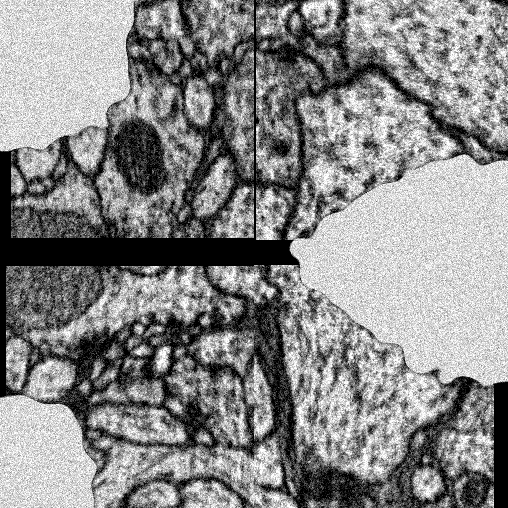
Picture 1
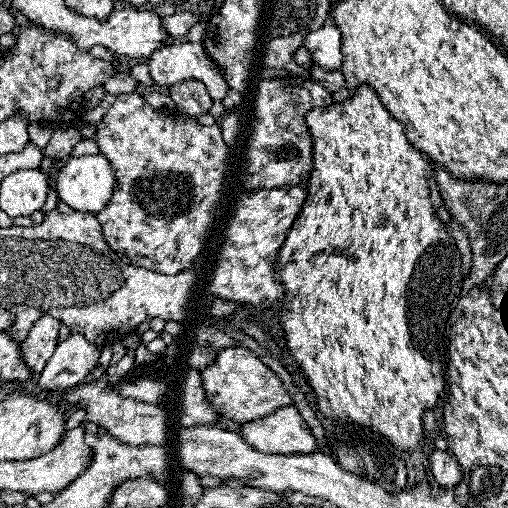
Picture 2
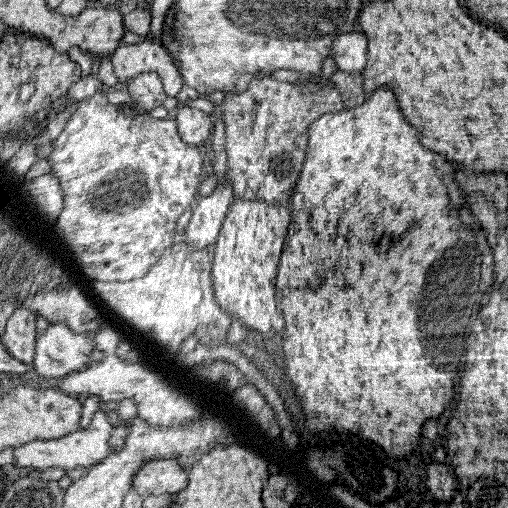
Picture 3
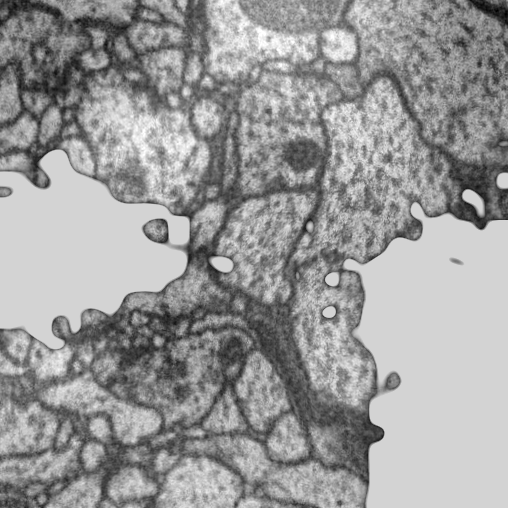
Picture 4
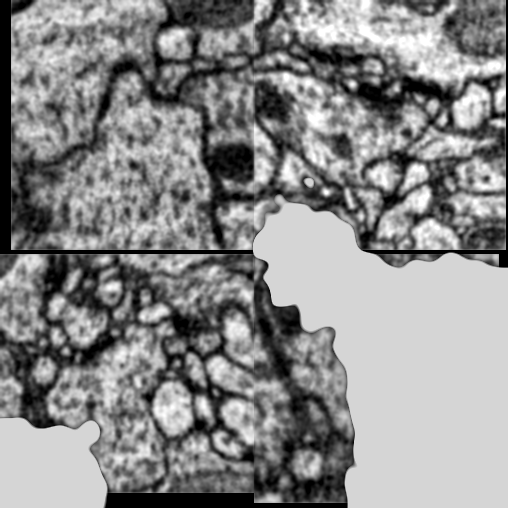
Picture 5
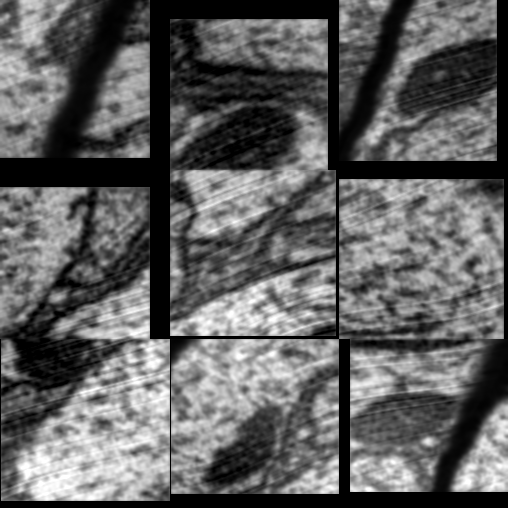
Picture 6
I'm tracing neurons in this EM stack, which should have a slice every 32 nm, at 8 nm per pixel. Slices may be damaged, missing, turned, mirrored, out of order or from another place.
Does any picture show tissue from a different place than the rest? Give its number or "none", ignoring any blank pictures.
6

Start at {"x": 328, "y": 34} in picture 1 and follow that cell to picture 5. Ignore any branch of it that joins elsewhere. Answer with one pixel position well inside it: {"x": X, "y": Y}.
{"x": 175, "y": 44}

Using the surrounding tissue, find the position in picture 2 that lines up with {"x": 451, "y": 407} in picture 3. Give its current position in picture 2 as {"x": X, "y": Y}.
{"x": 442, "y": 395}

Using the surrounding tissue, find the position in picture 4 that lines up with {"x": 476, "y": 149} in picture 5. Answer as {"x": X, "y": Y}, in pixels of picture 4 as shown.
{"x": 38, "y": 401}

